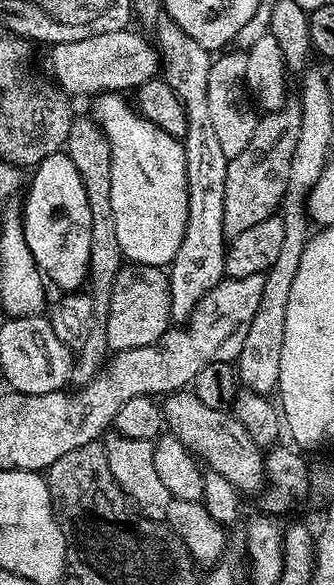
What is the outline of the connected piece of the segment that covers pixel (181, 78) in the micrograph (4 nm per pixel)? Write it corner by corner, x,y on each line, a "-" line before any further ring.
162,18
156,23
154,40
162,55
162,79
172,87
186,114
186,130
182,143
186,150
188,217
182,246
178,246
178,254
174,254
168,272
172,319
184,322
196,309
197,302
226,276
224,270
226,237
222,226
222,214
226,210
226,170
229,159
222,152
213,119
210,118
207,83
213,57
209,49
194,42
194,38
190,38
190,34
180,29
171,18

